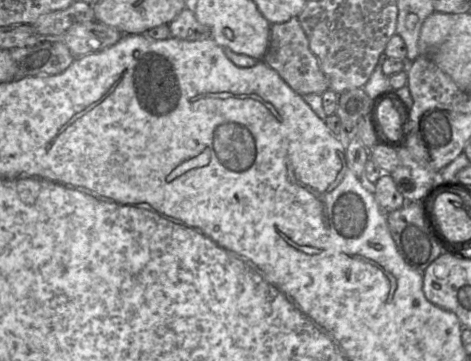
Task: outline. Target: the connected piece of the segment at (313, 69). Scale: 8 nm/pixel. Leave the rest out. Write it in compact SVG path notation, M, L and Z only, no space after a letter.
M298 18L273 24L270 27L269 44L261 60L275 70L279 76L299 95L320 94L329 88L329 82L319 62L310 50L309 41Z

